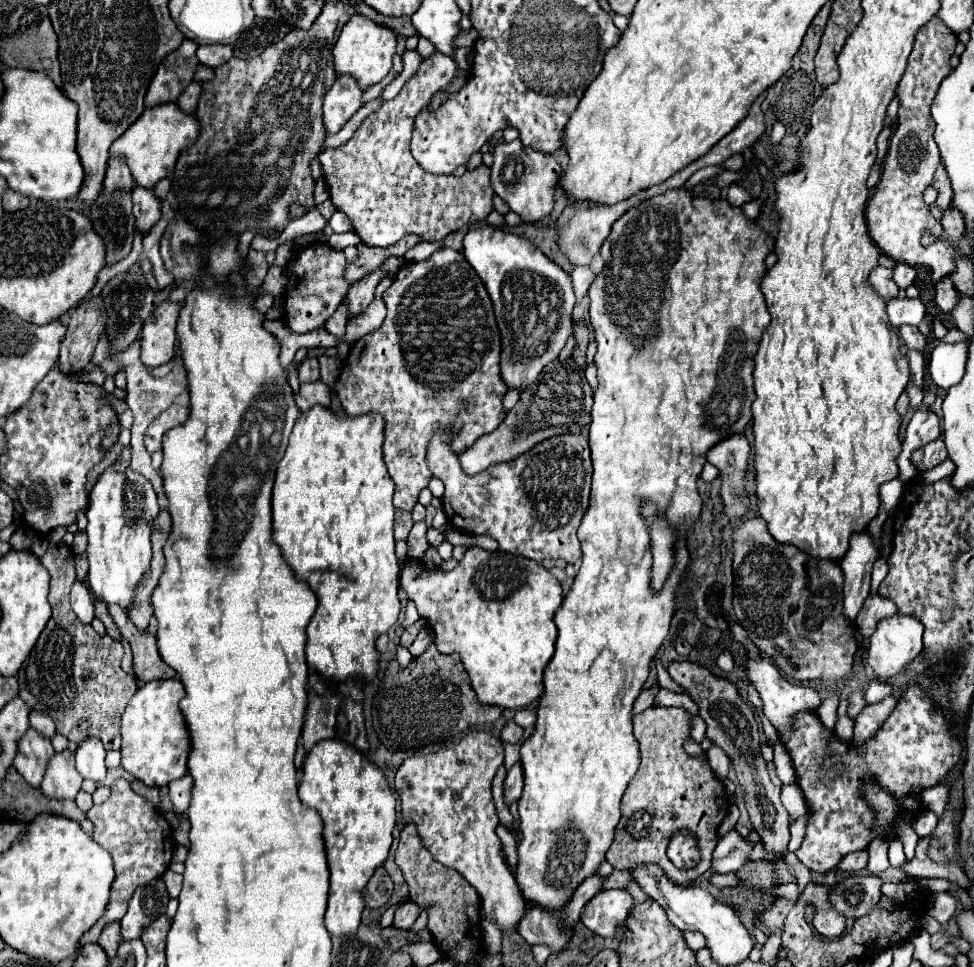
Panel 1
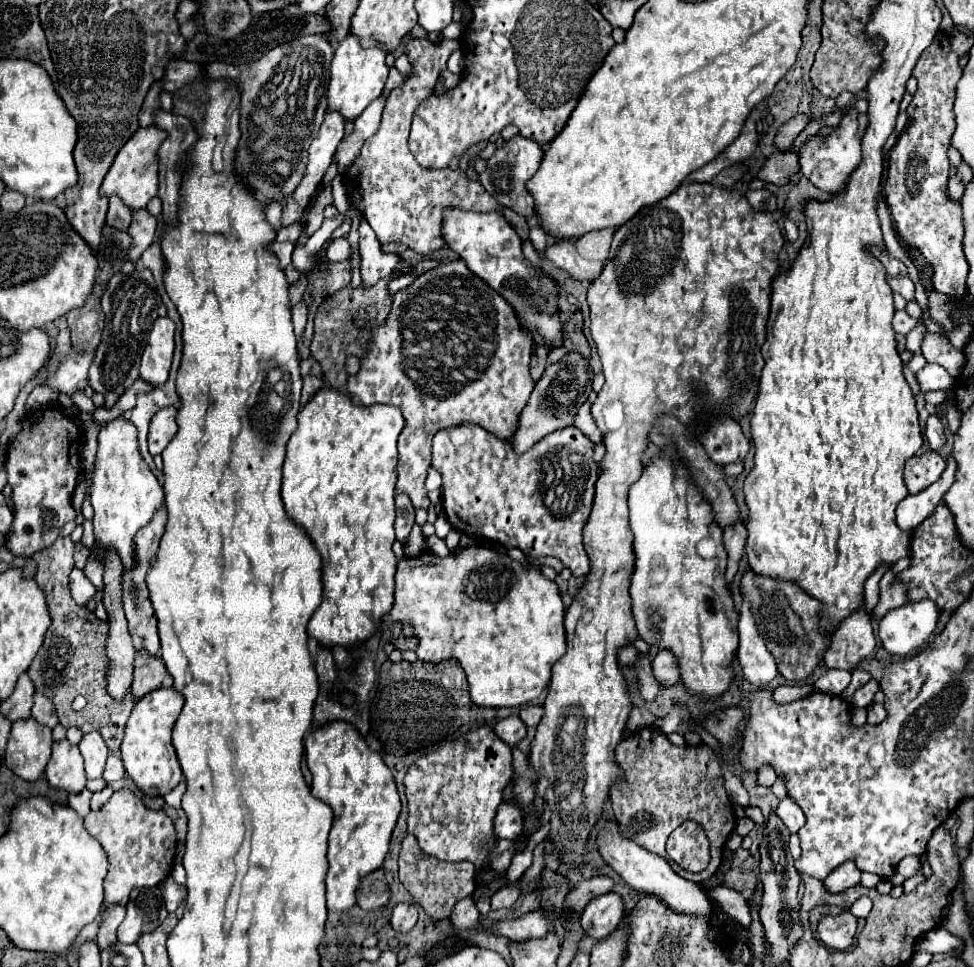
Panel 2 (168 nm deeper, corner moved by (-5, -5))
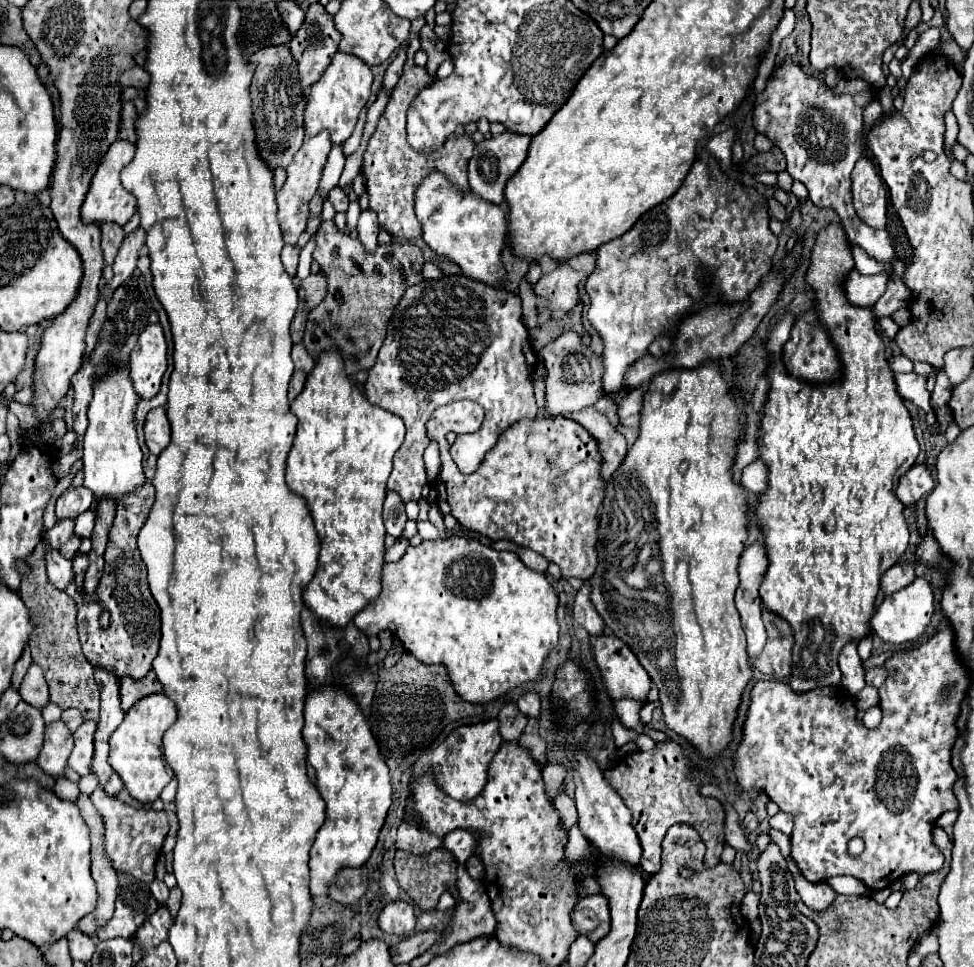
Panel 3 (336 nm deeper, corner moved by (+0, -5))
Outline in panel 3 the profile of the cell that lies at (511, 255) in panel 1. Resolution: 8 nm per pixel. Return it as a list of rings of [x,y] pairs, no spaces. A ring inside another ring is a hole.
[[[433,169],[415,191],[415,215],[421,223],[423,241],[439,257],[447,257],[449,261],[457,263],[461,271],[475,281],[499,285],[499,281],[505,277],[501,249],[507,229],[505,211],[499,205],[477,197],[473,191],[463,193],[443,173]]]

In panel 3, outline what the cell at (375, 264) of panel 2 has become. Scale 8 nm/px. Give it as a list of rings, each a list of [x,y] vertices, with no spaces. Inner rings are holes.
[[[363,209],[359,215],[359,239],[365,245],[365,249],[375,249],[377,247],[377,229],[379,229],[379,221],[377,221],[377,213],[371,209]]]

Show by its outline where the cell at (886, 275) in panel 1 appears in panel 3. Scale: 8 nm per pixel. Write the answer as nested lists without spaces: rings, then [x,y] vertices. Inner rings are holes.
[[[785,59],[773,69],[765,89],[755,99],[753,125],[757,133],[763,133],[783,151],[787,173],[807,187],[809,199],[817,207],[833,207],[839,213],[851,245],[859,245],[869,255],[891,265],[895,253],[889,233],[865,225],[857,217],[851,201],[851,171],[861,155],[865,155],[861,113],[863,109],[853,103],[851,95],[833,93],[815,75],[807,75],[801,65]]]

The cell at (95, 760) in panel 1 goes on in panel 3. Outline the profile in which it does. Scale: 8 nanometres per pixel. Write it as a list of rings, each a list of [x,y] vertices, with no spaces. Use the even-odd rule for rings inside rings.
[[[83,721],[79,725],[79,729],[73,733],[75,739],[75,747],[69,755],[67,765],[77,771],[79,775],[89,775],[91,769],[91,759],[93,759],[93,733],[95,733],[97,723],[95,721]]]

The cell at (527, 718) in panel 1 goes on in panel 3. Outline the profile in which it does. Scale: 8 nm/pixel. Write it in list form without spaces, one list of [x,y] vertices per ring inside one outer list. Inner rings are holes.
[[[535,691],[531,693],[525,693],[517,699],[517,705],[521,707],[521,711],[527,715],[527,717],[537,717],[539,715],[539,709],[541,709],[541,701],[539,701],[539,695]]]

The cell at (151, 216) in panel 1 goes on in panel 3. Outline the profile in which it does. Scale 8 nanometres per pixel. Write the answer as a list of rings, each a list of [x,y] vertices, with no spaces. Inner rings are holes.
[[[141,227],[123,239],[121,249],[113,263],[113,279],[101,287],[101,295],[105,297],[105,301],[109,301],[113,291],[133,273],[133,269],[137,267],[137,251],[143,245],[145,245],[145,231]]]

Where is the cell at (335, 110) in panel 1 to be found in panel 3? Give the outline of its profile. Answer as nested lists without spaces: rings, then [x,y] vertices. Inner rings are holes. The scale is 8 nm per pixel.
[[[319,133],[317,137],[309,137],[309,139],[303,141],[301,149],[295,153],[291,165],[287,167],[287,181],[277,191],[277,205],[279,205],[277,217],[279,217],[279,223],[281,223],[281,231],[283,231],[283,241],[289,243],[289,245],[295,245],[299,235],[307,227],[309,201],[317,193],[317,187],[319,187],[319,181],[321,181],[321,173],[325,169],[325,161],[327,161],[329,149],[331,149],[329,133]]]

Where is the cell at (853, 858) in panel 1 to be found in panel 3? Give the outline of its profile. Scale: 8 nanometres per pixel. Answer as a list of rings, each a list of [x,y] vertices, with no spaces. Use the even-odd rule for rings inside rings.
[[[803,875],[795,877],[795,889],[801,895],[801,901],[815,911],[823,911],[837,897],[837,893],[827,883],[807,883]]]

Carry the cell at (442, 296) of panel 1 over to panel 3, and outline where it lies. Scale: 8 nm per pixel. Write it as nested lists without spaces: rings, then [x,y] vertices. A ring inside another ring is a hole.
[[[443,275],[437,281],[423,281],[421,285],[409,287],[389,321],[377,365],[369,371],[369,379],[365,383],[365,397],[373,405],[379,405],[401,417],[407,427],[405,441],[393,457],[393,473],[387,479],[387,489],[395,491],[405,503],[421,499],[421,489],[427,483],[423,451],[429,445],[425,421],[437,407],[459,399],[471,399],[485,409],[485,421],[481,429],[475,433],[458,434],[450,448],[451,457],[461,473],[473,473],[485,459],[487,451],[497,443],[497,437],[503,429],[523,417],[537,415],[531,381],[535,365],[537,355],[529,343],[529,335],[521,319],[519,295],[505,289],[499,291],[465,275]]]

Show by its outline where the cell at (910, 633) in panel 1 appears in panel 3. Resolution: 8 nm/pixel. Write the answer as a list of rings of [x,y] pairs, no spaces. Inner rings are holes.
[[[917,577],[911,585],[907,585],[905,589],[893,593],[893,595],[887,595],[883,599],[883,603],[879,605],[877,613],[873,615],[871,619],[871,625],[873,625],[873,631],[885,641],[885,643],[891,643],[891,645],[903,645],[903,643],[909,643],[913,639],[917,639],[925,627],[929,625],[931,621],[931,615],[933,615],[935,607],[933,607],[933,591],[929,587],[929,583],[923,579],[923,577]]]

